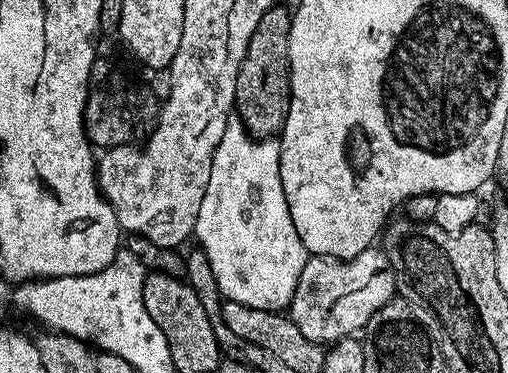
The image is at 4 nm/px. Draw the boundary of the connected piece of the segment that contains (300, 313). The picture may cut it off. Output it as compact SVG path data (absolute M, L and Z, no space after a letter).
M382 248L366 249L348 261L311 255L305 263L305 271L301 271L301 279L297 279L289 316L305 339L334 343L366 330L369 319L396 296L395 272Z

